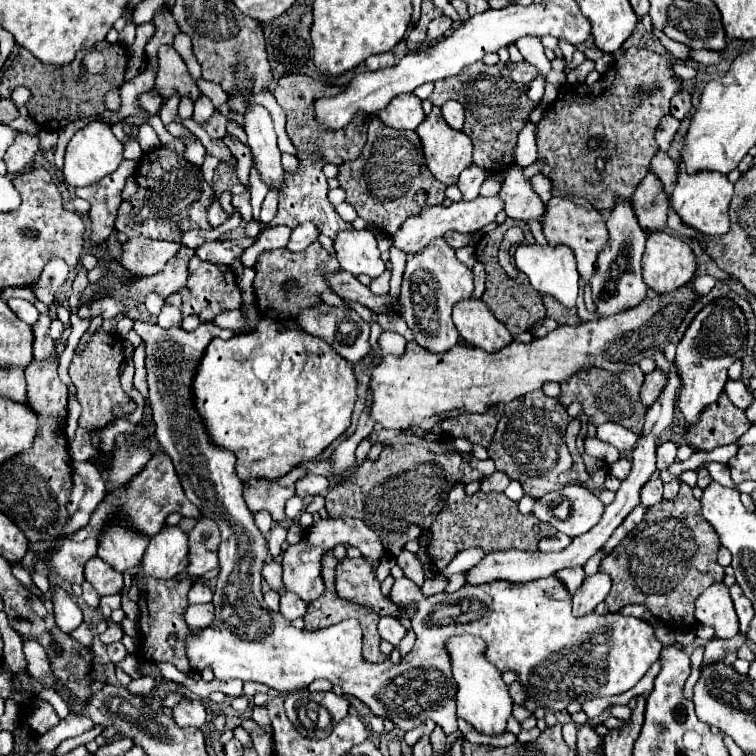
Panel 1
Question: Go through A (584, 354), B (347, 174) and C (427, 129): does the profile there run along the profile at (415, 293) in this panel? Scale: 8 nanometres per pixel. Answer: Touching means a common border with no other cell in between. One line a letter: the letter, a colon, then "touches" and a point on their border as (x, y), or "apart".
A: touches (433, 351)
B: apart
C: apart

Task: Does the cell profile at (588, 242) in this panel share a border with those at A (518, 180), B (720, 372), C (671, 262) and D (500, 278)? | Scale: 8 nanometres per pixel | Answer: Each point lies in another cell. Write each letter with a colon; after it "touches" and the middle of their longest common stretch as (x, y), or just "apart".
A: touches (544, 211)
B: apart
C: apart
D: apart

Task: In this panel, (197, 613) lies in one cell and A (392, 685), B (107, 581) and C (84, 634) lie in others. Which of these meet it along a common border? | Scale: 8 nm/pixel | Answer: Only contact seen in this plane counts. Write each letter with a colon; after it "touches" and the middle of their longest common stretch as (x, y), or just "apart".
A: touches (213, 619)
B: apart
C: apart

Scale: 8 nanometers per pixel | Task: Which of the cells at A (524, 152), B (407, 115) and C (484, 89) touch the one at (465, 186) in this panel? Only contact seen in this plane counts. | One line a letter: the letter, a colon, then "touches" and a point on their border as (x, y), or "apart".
A: apart
B: apart
C: touches (481, 167)

